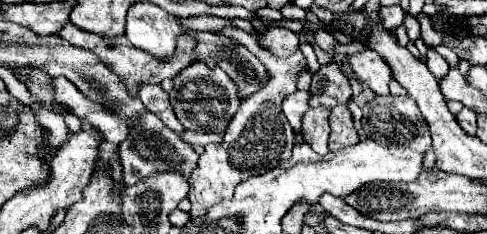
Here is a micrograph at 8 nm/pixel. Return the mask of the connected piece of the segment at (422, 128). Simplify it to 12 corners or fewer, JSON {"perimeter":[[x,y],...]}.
{"perimeter":[[375,96],[361,126],[375,142],[417,152],[431,132],[409,96]]}

